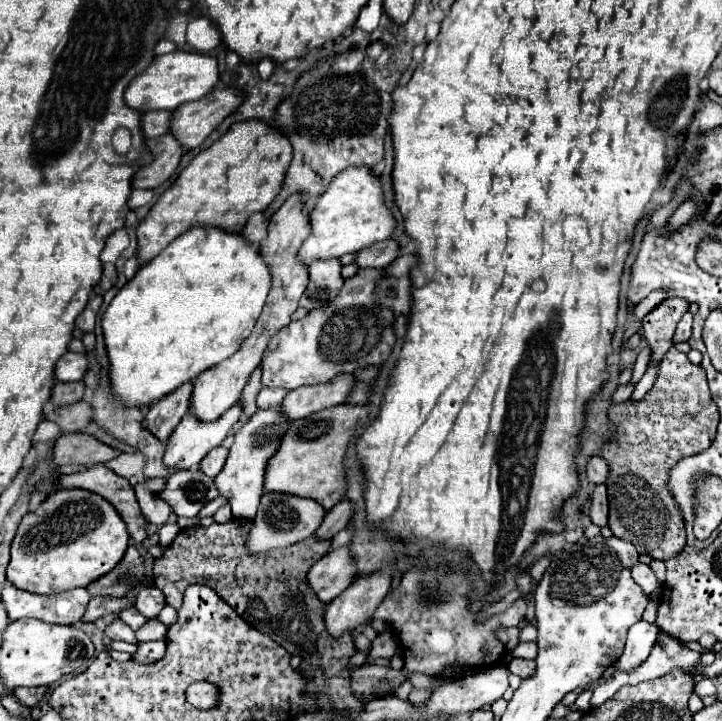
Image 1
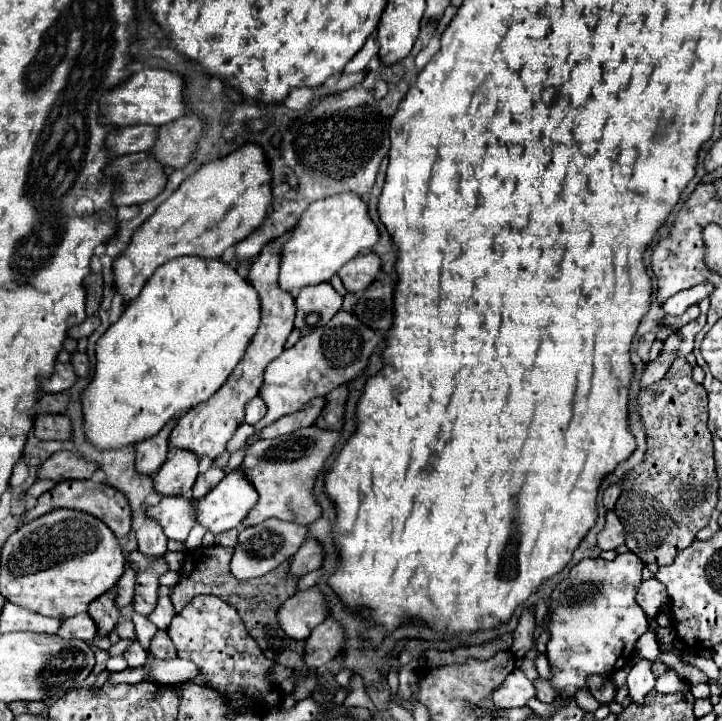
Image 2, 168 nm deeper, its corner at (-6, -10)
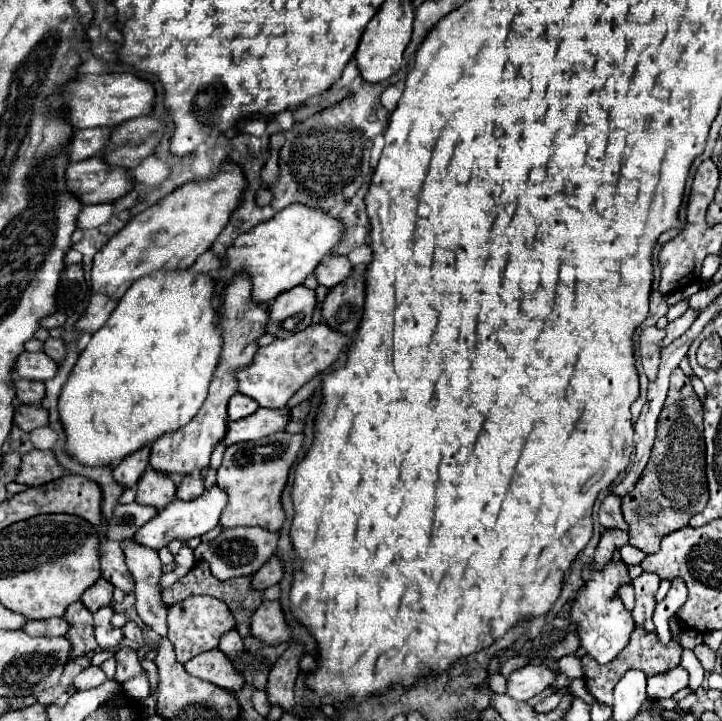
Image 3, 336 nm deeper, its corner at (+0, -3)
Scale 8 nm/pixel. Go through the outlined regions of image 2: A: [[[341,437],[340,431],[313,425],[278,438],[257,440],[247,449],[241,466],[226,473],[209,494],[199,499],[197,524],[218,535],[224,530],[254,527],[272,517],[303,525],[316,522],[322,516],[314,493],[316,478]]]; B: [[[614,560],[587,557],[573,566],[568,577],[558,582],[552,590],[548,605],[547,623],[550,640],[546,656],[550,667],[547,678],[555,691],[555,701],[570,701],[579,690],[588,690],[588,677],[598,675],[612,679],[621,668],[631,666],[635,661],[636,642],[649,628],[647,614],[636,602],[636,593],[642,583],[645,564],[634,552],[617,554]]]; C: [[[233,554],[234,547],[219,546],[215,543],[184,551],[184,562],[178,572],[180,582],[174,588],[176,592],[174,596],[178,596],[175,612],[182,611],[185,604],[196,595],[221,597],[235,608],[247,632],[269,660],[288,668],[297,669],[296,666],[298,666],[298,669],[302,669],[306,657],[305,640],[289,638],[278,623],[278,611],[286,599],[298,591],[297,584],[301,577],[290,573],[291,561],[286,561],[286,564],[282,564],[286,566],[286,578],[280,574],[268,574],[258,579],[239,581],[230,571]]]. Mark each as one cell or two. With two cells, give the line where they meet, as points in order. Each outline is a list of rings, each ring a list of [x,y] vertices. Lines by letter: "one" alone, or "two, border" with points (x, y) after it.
A: two, border (241, 465), (258, 495), (256, 503), (243, 520), (243, 526)
B: one
C: one

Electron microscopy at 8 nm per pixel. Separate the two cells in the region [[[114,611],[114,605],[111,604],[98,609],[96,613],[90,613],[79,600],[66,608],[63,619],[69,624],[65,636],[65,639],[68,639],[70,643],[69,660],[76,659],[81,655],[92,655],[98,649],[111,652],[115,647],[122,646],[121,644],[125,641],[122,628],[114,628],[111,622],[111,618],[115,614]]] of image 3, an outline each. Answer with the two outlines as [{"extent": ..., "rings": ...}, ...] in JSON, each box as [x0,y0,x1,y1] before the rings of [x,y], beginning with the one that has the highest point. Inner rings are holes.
[{"extent":[63,601,99,660],"rings":[[[81,601],[71,603],[63,615],[69,624],[65,639],[70,643],[69,660],[81,655],[87,656],[99,649],[93,635],[93,613],[90,613]]]},{"extent":[93,604,125,652],"rings":[[[111,604],[93,613],[93,635],[100,651],[111,652],[115,647],[122,646],[125,641],[122,628],[114,628],[111,622],[114,611],[114,605]]]}]

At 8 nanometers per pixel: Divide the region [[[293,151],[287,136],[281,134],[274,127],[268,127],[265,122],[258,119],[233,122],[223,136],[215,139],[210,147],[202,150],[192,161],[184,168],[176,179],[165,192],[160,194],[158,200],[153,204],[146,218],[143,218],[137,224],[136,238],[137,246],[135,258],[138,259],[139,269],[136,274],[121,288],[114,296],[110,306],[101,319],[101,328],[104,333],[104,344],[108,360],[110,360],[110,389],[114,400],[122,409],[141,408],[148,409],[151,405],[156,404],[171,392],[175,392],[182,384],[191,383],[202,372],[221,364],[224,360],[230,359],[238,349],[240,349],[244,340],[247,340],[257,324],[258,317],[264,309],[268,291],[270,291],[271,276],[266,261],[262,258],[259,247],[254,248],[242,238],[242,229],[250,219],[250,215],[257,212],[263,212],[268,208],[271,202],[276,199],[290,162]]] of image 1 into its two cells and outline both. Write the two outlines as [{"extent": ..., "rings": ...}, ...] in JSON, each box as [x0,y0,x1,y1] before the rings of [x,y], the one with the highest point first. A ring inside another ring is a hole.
[{"extent":[135,120,292,267],"rings":[[[262,120],[233,122],[223,136],[219,136],[210,147],[206,147],[193,157],[186,168],[179,173],[176,182],[160,194],[146,218],[137,224],[135,232],[138,248],[135,258],[138,259],[139,267],[149,264],[175,238],[190,228],[214,227],[231,234],[241,234],[250,215],[265,211],[278,196],[292,156],[292,145],[287,136],[274,127],[268,127]]]},{"extent":[101,227,270,409],"rings":[[[194,227],[175,238],[149,264],[139,267],[131,280],[114,296],[109,304],[110,306],[102,316],[101,328],[104,333],[106,354],[110,360],[110,389],[114,400],[122,409],[148,409],[165,396],[169,396],[171,392],[175,392],[182,384],[191,383],[197,376],[201,376],[202,372],[206,372],[216,364],[221,364],[224,360],[230,359],[230,356],[233,356],[240,349],[244,340],[251,336],[258,317],[264,309],[270,285],[270,270],[266,266],[266,261],[262,258],[261,252],[259,252],[259,247],[254,248],[248,244],[241,234],[231,234],[231,232],[220,231],[219,228],[214,227]]]}]

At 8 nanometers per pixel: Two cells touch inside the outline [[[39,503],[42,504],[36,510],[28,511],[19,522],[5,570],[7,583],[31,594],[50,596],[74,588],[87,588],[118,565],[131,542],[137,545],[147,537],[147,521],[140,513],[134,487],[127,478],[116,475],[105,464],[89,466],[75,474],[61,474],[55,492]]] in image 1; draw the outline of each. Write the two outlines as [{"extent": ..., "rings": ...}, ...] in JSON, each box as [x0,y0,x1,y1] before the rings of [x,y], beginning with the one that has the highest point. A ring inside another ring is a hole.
[{"extent":[56,464,147,545],"rings":[[[97,464],[95,466],[89,466],[75,474],[61,474],[57,479],[56,489],[65,490],[72,488],[94,492],[94,494],[98,494],[98,496],[101,496],[104,500],[108,501],[116,512],[118,512],[119,516],[122,517],[122,521],[125,522],[132,544],[137,545],[145,540],[147,537],[147,521],[144,520],[144,517],[140,513],[140,507],[138,501],[136,501],[134,487],[132,488],[127,478],[116,475],[115,472],[112,472],[110,468],[107,468],[105,464]]]},{"extent":[5,489,131,596],"rings":[[[56,489],[18,524],[5,573],[7,583],[31,594],[50,596],[87,588],[122,560],[131,544],[122,517],[108,501],[87,490]]]}]

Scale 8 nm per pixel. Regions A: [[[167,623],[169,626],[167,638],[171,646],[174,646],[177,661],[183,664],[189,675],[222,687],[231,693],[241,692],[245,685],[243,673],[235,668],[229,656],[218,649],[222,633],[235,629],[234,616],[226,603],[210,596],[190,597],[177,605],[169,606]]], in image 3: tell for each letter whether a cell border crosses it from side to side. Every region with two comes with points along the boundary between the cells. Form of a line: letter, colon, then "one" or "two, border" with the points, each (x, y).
A: two, border (217, 648), (210, 648), (196, 654), (183, 664)

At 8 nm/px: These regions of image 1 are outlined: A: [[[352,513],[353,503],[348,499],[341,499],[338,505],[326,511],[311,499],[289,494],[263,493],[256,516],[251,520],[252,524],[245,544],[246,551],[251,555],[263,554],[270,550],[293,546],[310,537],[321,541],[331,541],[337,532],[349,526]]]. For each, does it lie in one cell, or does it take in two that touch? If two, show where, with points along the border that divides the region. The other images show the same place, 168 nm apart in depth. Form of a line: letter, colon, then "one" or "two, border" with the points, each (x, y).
A: two, border (326, 511), (321, 523), (313, 532), (313, 536)

